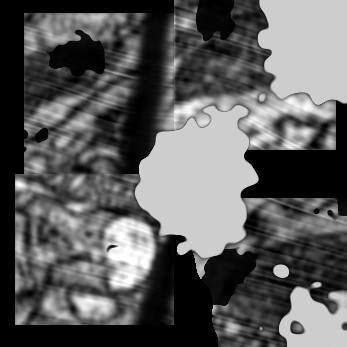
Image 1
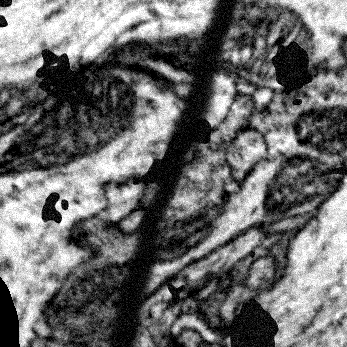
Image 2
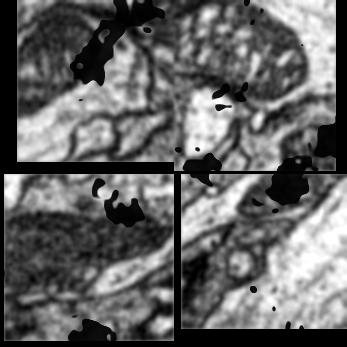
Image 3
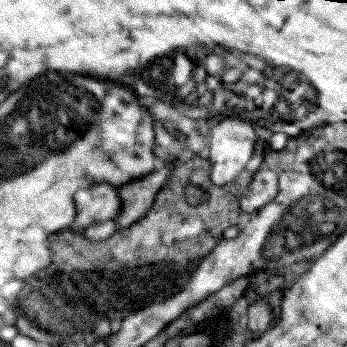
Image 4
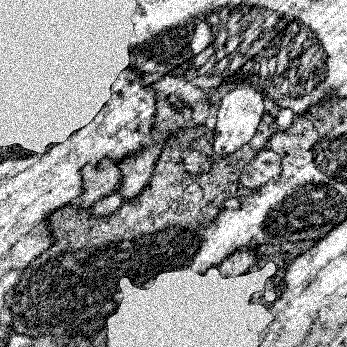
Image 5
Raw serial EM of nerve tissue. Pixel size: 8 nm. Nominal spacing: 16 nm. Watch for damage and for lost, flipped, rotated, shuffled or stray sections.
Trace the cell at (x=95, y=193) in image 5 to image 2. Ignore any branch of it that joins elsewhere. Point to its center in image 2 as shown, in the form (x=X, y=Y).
(x=121, y=199)

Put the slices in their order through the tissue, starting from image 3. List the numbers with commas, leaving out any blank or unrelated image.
3, 4, 5, 2, 1

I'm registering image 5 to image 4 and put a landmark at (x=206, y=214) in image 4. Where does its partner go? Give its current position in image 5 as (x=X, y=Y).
(x=207, y=182)

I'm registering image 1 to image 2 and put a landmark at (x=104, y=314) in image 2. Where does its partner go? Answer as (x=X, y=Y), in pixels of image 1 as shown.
(x=262, y=293)

